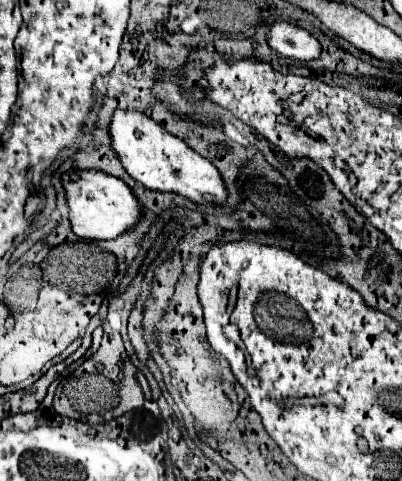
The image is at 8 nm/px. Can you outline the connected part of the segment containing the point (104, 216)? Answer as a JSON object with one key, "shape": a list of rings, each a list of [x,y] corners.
{"shape":[[[73,170],[73,174],[75,180],[69,180],[69,176],[63,178],[63,188],[67,206],[71,210],[71,230],[79,238],[113,240],[139,222],[141,206],[123,180],[99,170]]]}

